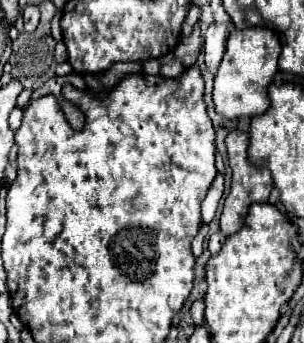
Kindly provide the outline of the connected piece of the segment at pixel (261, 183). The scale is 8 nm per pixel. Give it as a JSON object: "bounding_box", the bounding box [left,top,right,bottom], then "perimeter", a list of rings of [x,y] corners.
{"bounding_box":[220,132,272,236],"perimeter":[[[230,132],[226,138],[226,146],[228,146],[228,158],[230,158],[230,168],[232,168],[232,188],[228,198],[224,200],[224,208],[222,208],[222,216],[220,216],[220,230],[224,236],[232,236],[234,232],[238,232],[246,220],[248,214],[248,206],[254,202],[266,202],[272,190],[272,176],[268,168],[258,168],[252,166],[248,160],[248,134],[246,132]]]}

